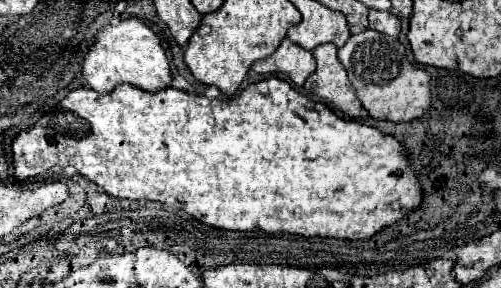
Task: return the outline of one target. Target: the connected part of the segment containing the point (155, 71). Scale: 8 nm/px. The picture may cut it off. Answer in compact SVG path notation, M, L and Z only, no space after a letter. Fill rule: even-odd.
M123 18L117 26L103 26L89 46L83 60L83 78L85 84L99 94L111 92L117 84L133 84L141 90L161 90L171 84L169 60L161 46L161 40L153 34L149 26L145 26L139 18Z

